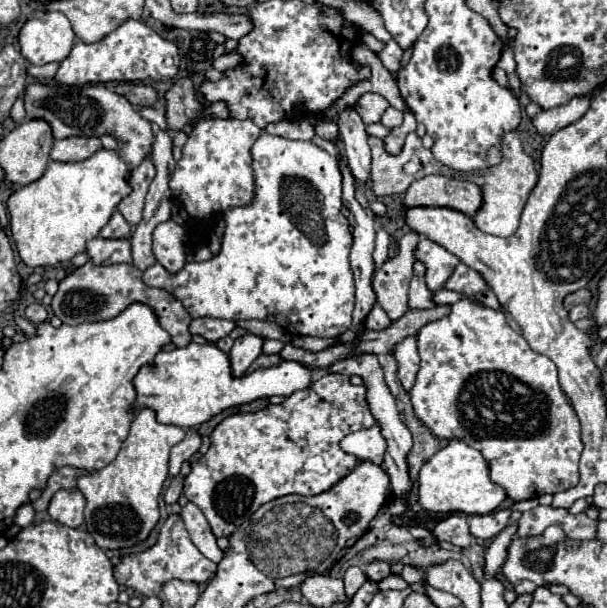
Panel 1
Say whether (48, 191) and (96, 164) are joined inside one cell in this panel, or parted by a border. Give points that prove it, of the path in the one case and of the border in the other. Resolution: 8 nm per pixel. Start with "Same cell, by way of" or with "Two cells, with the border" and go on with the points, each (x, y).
Same cell, by way of (49, 180), (76, 169)

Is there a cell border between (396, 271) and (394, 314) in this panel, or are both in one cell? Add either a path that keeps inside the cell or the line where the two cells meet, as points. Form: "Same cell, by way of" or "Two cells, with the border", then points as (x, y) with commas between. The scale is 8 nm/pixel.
Same cell, by way of (394, 293)

